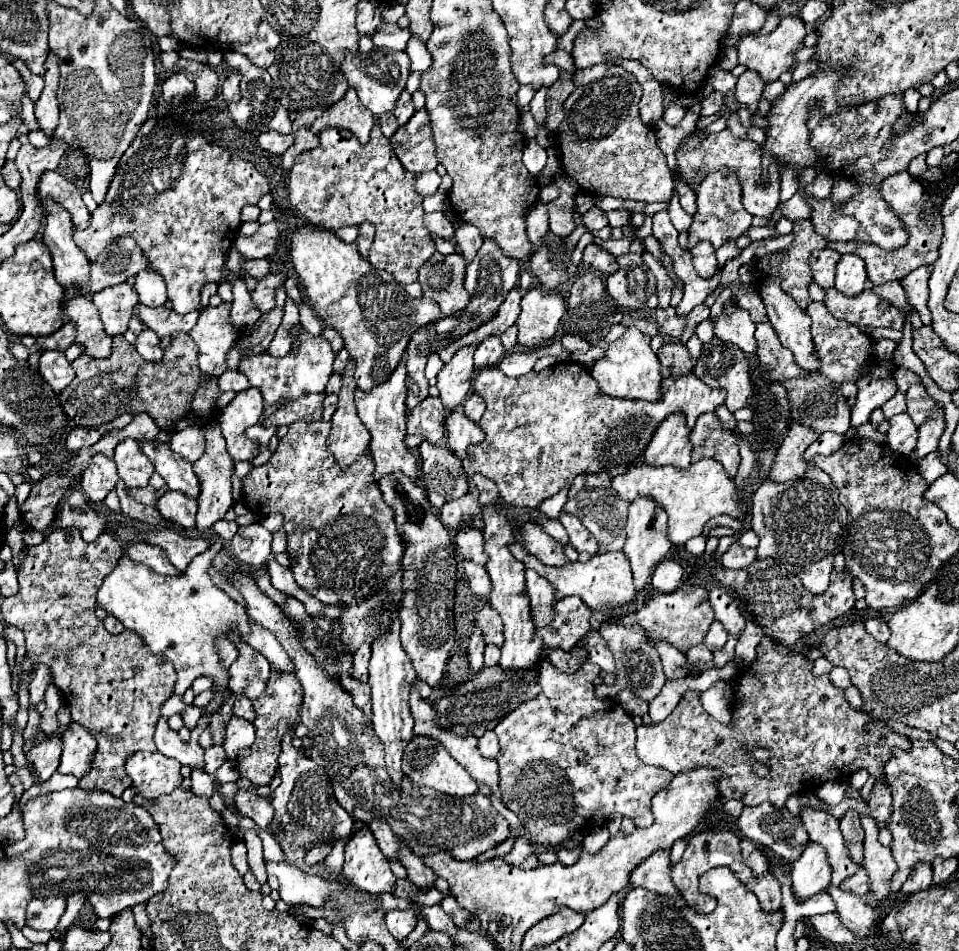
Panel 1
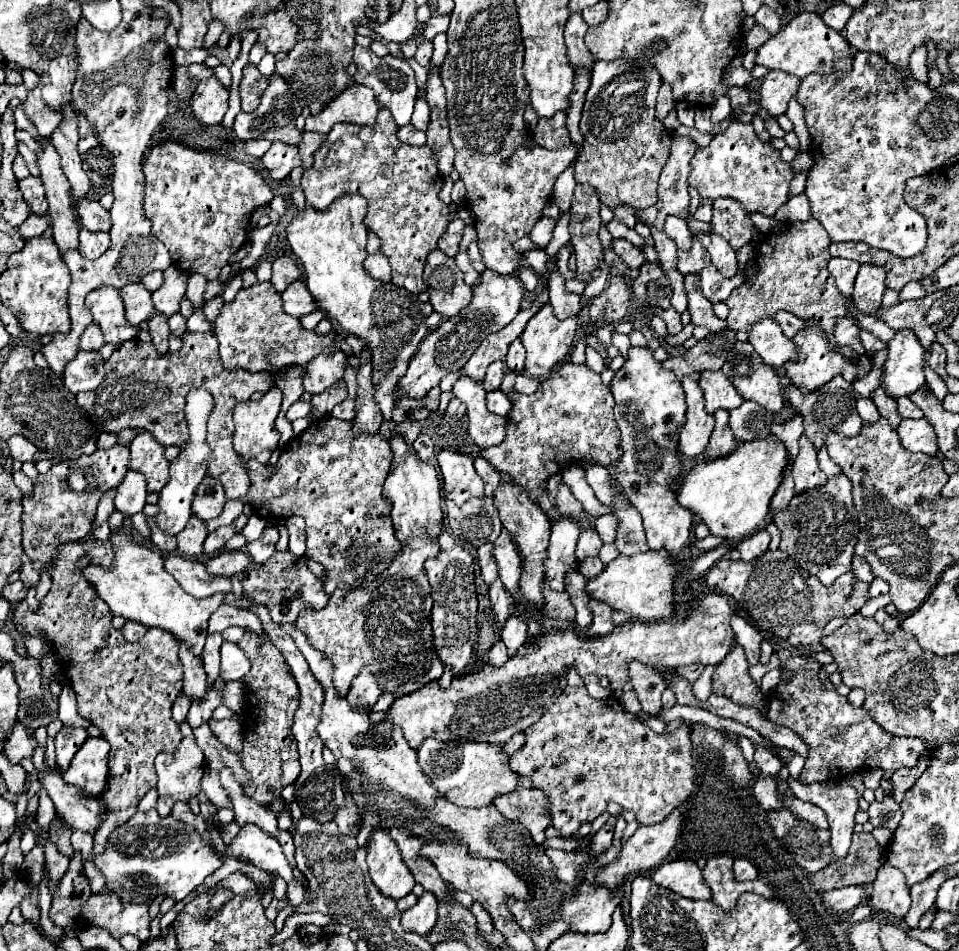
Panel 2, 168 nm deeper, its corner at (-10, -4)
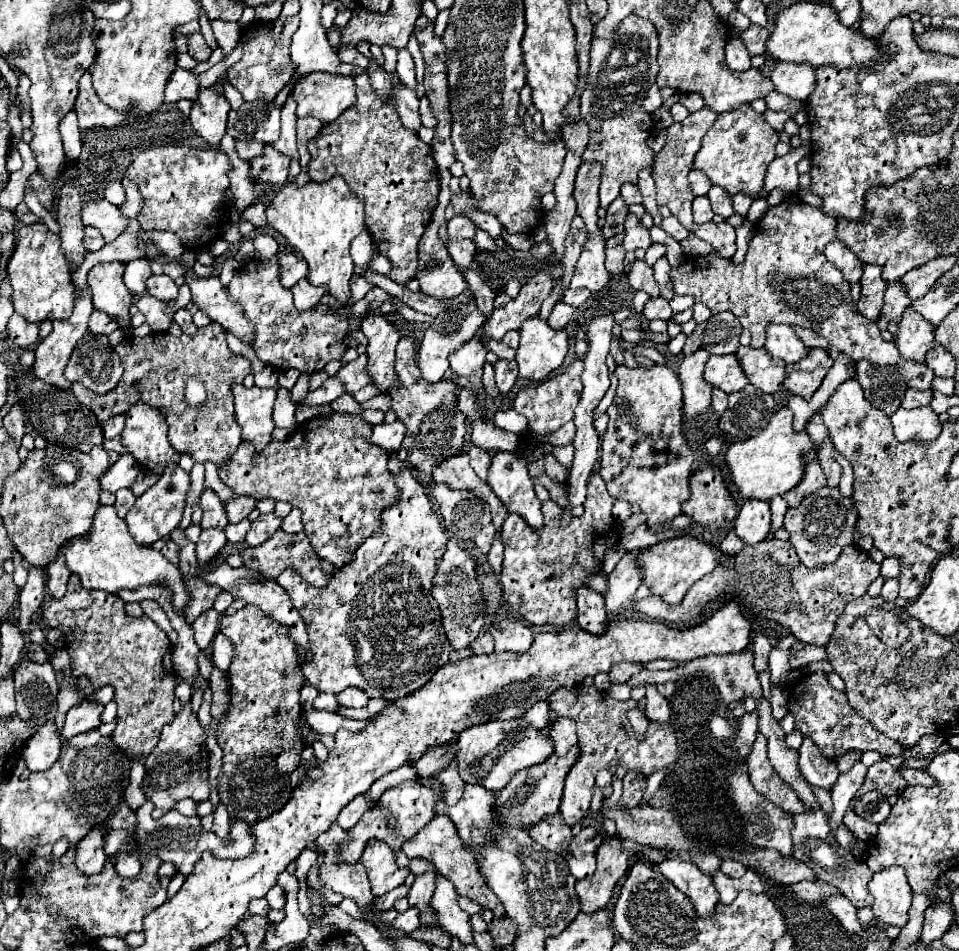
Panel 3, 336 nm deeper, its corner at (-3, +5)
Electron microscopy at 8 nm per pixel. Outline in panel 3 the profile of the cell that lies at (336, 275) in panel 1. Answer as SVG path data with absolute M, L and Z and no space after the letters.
M335 175L325 183L307 183L297 189L293 183L285 183L273 197L273 209L267 209L267 225L277 229L287 243L307 261L307 281L317 287L327 287L327 293L337 299L339 305L347 305L351 299L349 279L353 273L353 259L349 255L349 243L363 229L363 201L349 189L349 185Z

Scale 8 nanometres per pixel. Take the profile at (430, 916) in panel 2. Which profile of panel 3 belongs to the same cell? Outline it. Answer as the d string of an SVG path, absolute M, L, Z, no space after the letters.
M425 873L421 877L415 879L415 883L411 885L409 889L409 895L407 895L407 901L409 901L409 907L415 907L415 909L425 909L431 901L431 895L433 895L433 889L435 889L435 873Z

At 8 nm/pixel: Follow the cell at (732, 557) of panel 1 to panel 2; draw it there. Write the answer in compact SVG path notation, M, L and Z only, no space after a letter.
M760 528L752 536L744 538L736 548L742 554L742 560L750 562L750 560L758 558L760 554L764 554L768 550L768 544L770 544L770 534L766 532L766 528Z

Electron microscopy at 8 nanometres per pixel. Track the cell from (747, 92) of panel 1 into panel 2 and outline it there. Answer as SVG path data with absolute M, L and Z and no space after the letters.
M772 70L764 76L762 88L760 88L760 104L764 110L768 110L774 116L780 116L788 110L788 102L798 94L800 82L796 76L790 76L786 72Z

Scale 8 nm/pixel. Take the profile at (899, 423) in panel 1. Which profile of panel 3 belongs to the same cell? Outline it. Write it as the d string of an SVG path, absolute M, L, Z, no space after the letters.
M919 407L919 409L897 409L891 415L891 423L895 429L897 441L919 441L929 443L935 441L941 433L941 425L937 419L937 413L931 407Z

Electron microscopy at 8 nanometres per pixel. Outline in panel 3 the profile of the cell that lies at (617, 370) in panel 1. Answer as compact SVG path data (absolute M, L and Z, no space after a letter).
M617 365L617 391L611 407L607 409L609 427L603 437L603 451L601 451L601 465L599 473L607 485L607 491L613 497L633 501L641 507L647 515L647 527L665 525L681 515L681 505L689 499L689 473L693 463L693 453L683 437L681 431L681 407L683 407L683 393L677 373L667 365L653 365L651 369L637 365Z

